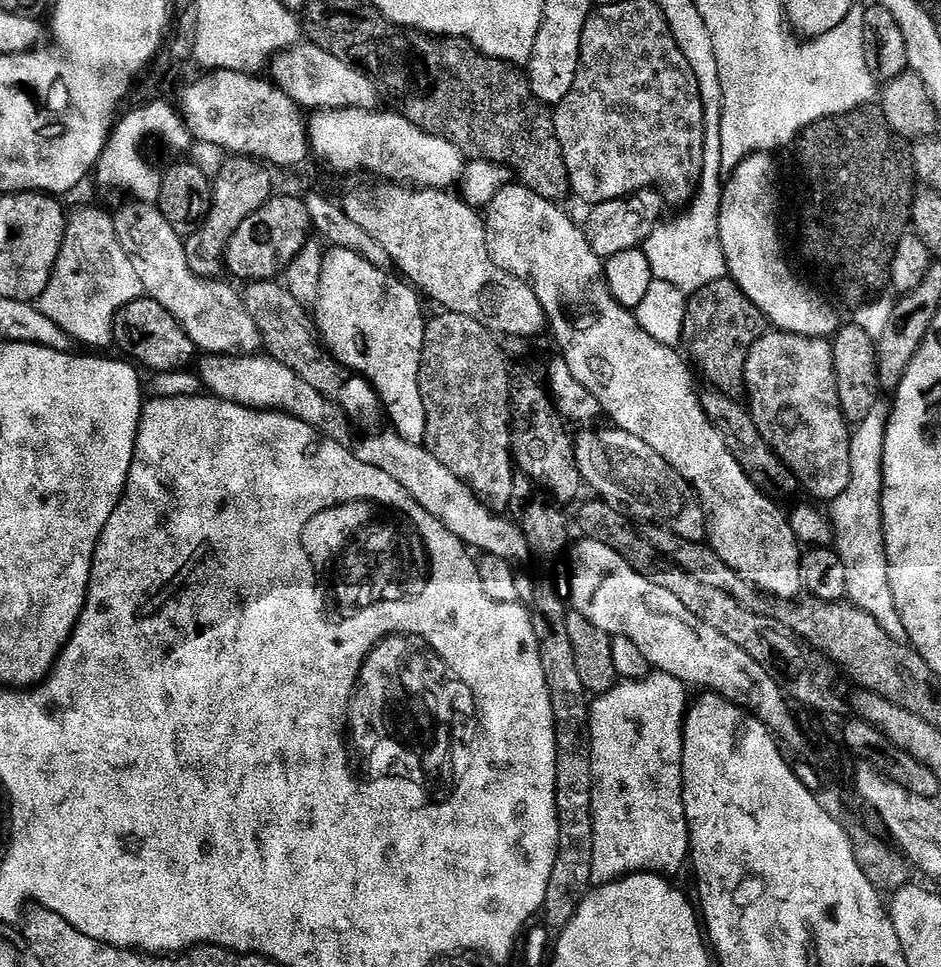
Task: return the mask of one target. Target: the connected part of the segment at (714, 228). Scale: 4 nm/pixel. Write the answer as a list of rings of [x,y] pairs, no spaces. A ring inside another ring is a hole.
[[[702,202],[702,206],[696,206],[696,218],[681,218],[677,213],[668,222],[666,220],[656,226],[642,246],[655,279],[666,281],[690,296],[702,286],[727,277],[720,218],[714,218],[718,216],[714,212],[714,206],[706,206],[706,202]]]

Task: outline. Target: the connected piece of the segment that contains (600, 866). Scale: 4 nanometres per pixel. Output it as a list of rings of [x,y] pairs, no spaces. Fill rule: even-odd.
[[[657,671],[654,676],[648,676],[645,680],[628,680],[617,682],[613,688],[591,701],[590,733],[592,740],[592,765],[596,775],[596,797],[594,798],[594,830],[596,841],[594,842],[594,866],[592,878],[597,885],[610,884],[617,878],[623,878],[637,872],[654,872],[657,874],[673,874],[690,860],[692,846],[692,834],[688,831],[688,819],[684,809],[684,718],[690,707],[688,700],[689,689],[678,678],[668,676],[664,672]]]

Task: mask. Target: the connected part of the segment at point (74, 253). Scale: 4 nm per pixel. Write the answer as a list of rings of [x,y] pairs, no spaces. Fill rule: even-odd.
[[[100,206],[71,213],[64,245],[56,259],[50,282],[38,298],[42,314],[63,330],[65,337],[89,344],[92,350],[108,350],[118,333],[120,313],[130,302],[145,295],[144,279],[125,241],[118,220]]]

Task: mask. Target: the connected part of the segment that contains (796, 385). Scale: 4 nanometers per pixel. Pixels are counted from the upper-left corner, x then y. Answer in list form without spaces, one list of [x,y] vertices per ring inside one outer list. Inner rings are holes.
[[[768,330],[765,336],[760,336],[751,341],[752,349],[746,358],[746,370],[744,371],[743,387],[748,388],[748,400],[746,399],[746,407],[754,418],[754,424],[758,426],[758,434],[762,434],[762,438],[766,438],[769,447],[772,448],[774,454],[778,456],[780,461],[788,467],[788,471],[801,484],[810,495],[811,499],[816,502],[825,500],[825,502],[834,501],[851,482],[851,438],[853,429],[850,427],[848,419],[842,414],[842,406],[838,398],[838,382],[834,372],[834,354],[832,353],[832,345],[827,339],[819,336],[799,336],[793,332],[781,332],[779,330]]]

